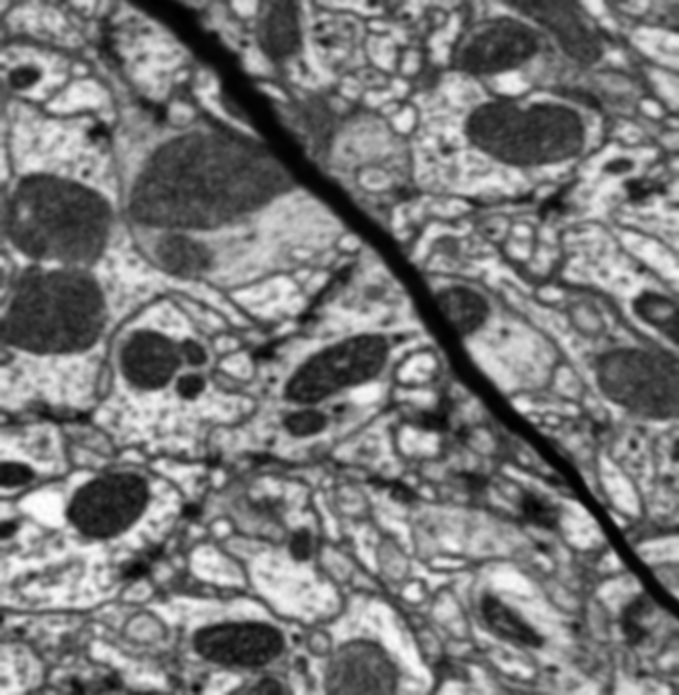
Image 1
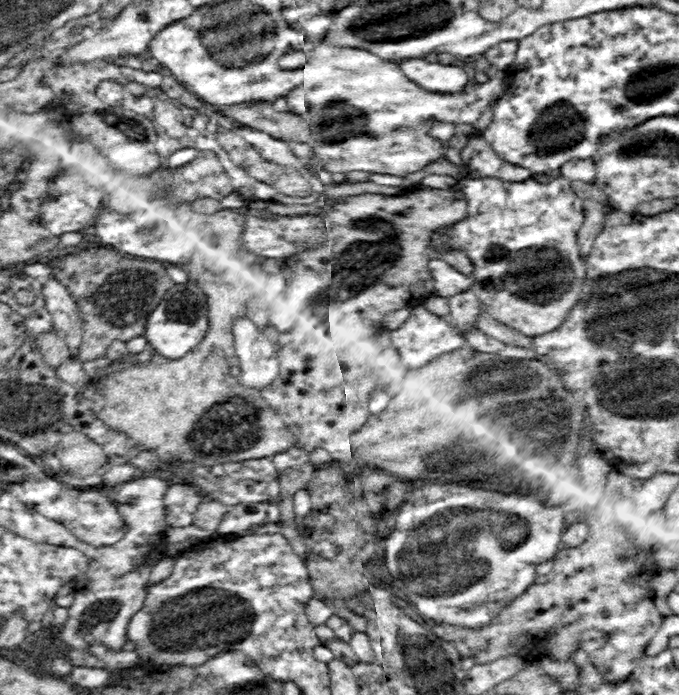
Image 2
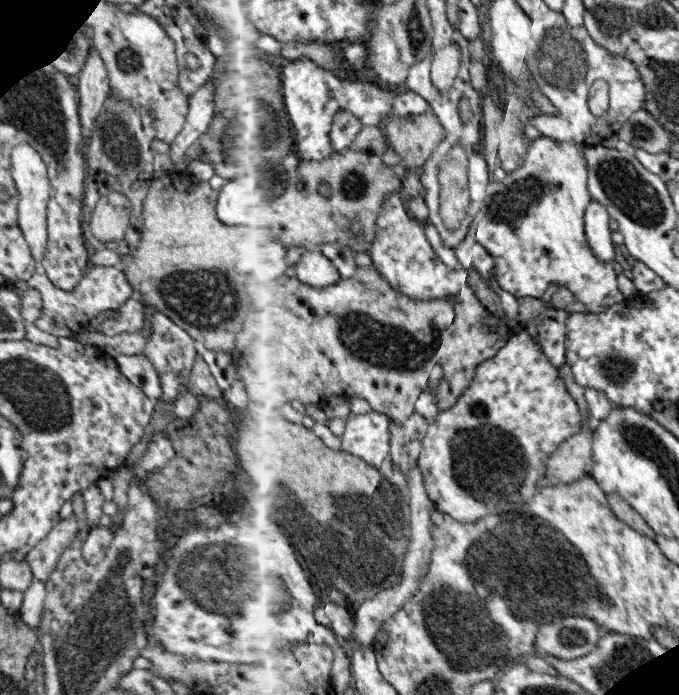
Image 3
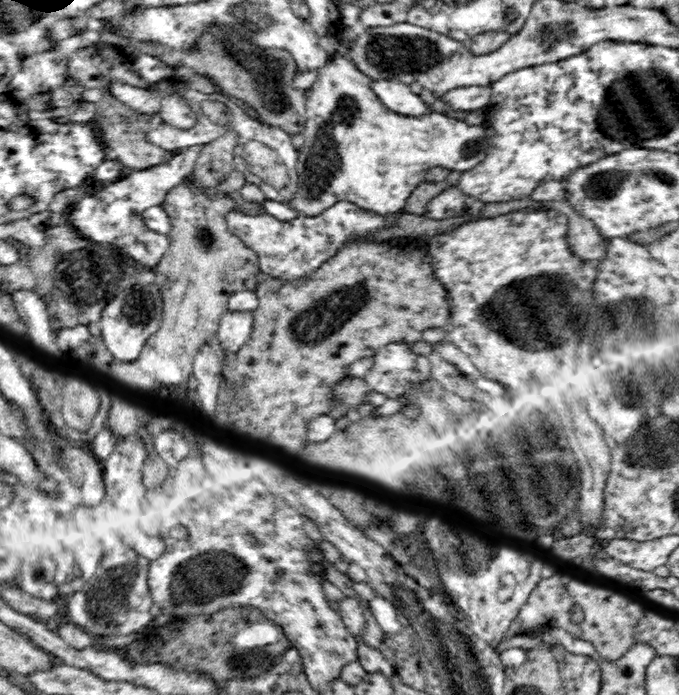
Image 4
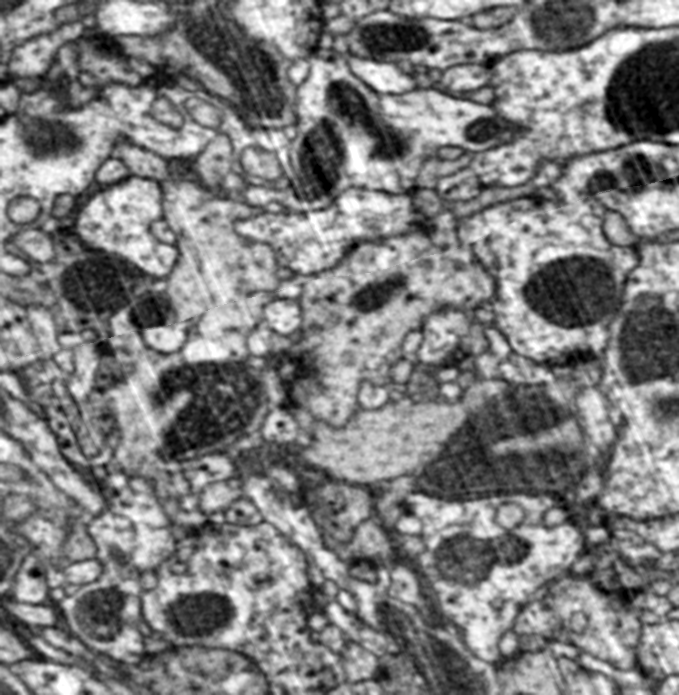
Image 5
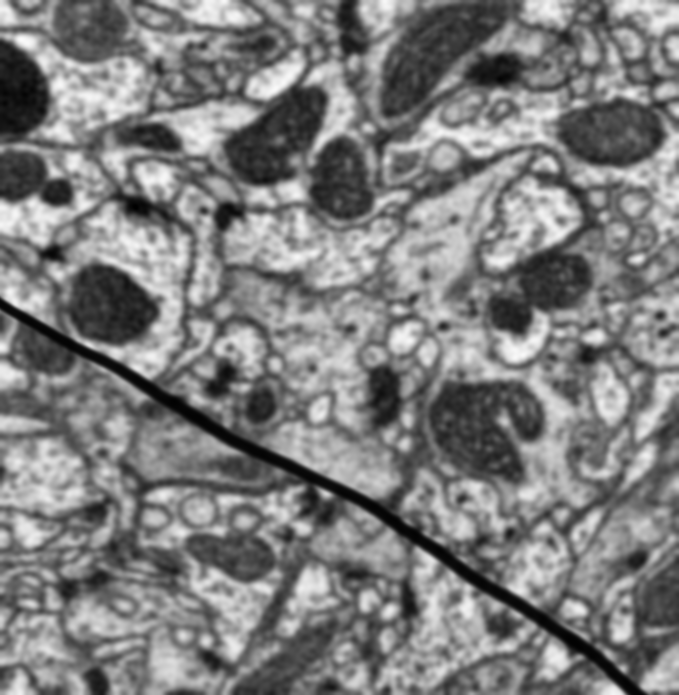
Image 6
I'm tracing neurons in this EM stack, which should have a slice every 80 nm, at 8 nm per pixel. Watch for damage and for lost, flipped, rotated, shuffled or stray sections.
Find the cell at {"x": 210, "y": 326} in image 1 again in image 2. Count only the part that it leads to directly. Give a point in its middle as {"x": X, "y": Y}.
{"x": 484, "y": 323}

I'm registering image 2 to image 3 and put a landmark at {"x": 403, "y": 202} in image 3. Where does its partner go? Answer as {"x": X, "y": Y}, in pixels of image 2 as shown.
{"x": 247, "y": 212}

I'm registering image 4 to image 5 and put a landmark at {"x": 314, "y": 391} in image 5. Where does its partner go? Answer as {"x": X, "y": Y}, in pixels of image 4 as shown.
{"x": 253, "y": 423}

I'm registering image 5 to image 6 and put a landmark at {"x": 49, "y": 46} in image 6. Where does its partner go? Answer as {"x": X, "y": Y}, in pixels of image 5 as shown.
{"x": 605, "y": 45}

